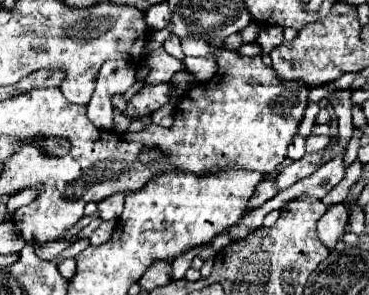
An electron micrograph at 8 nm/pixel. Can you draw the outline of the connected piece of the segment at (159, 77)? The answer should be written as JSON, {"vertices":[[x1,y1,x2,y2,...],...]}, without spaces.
{"vertices":[[156,49,148,55,148,67,150,67,150,73,146,77,146,85,156,85,156,83,170,83,172,75,178,73,182,69,182,63,168,55,164,49]]}

